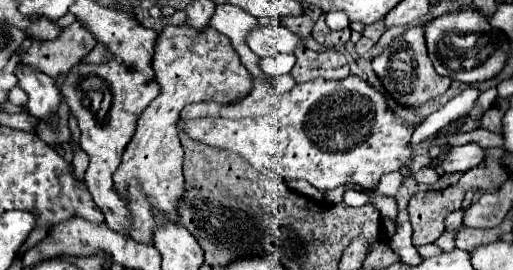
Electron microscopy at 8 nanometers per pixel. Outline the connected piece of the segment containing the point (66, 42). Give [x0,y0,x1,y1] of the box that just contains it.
[20,22,94,78]

